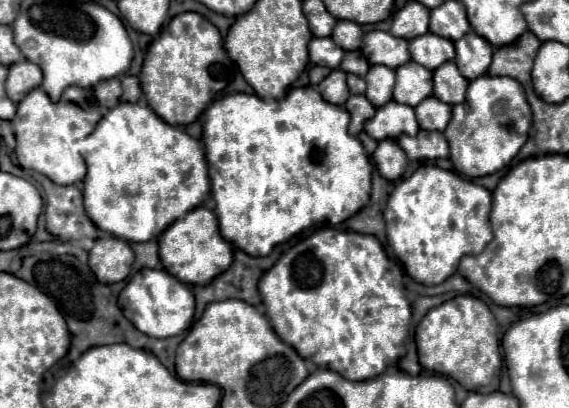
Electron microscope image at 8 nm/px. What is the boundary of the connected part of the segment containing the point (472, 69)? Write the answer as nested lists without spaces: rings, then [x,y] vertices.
[[[471,30],[467,36],[463,36],[463,40],[455,42],[455,50],[455,64],[467,80],[475,80],[487,72],[493,56],[493,46],[483,36]]]

